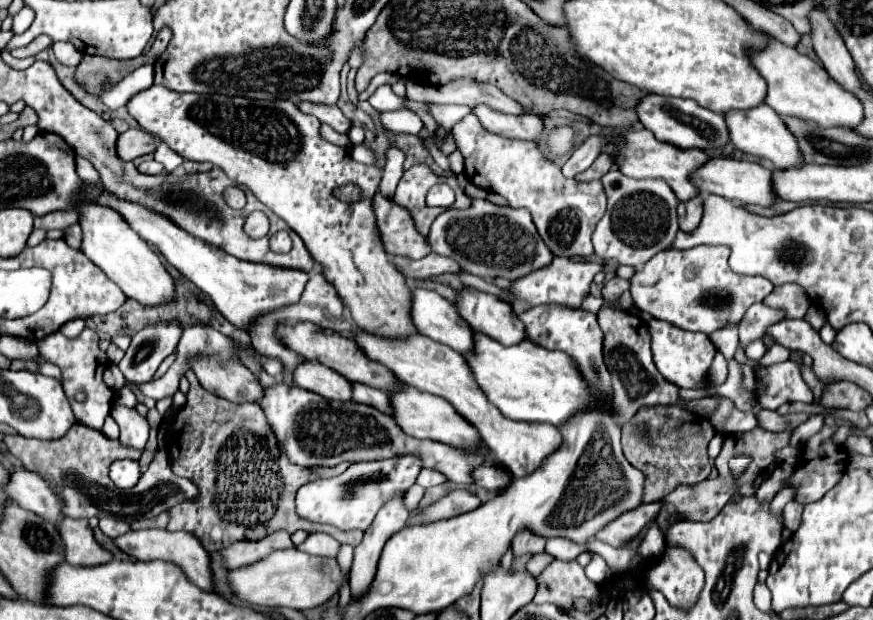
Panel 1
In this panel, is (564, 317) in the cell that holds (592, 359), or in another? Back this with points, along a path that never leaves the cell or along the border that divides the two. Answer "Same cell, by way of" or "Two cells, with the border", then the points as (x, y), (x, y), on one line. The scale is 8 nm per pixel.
Same cell, by way of (581, 337)

